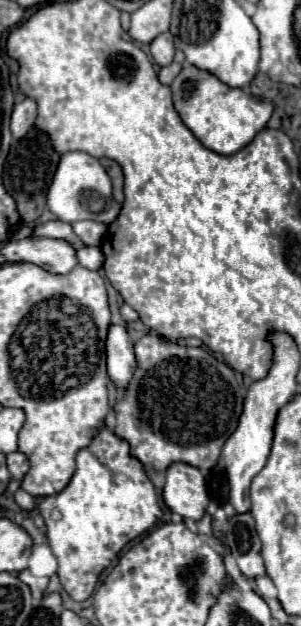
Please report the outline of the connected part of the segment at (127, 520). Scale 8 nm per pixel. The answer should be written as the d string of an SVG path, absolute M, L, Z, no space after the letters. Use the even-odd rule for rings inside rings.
M106 426L98 430L98 434L92 438L86 450L78 452L76 472L70 478L68 486L54 496L46 496L40 502L38 510L46 522L48 544L58 560L60 582L74 600L86 600L92 594L102 570L112 564L112 560L120 554L120 550L140 534L148 532L162 518L156 488L146 476L142 462L130 454L130 444L124 438L118 438Z

